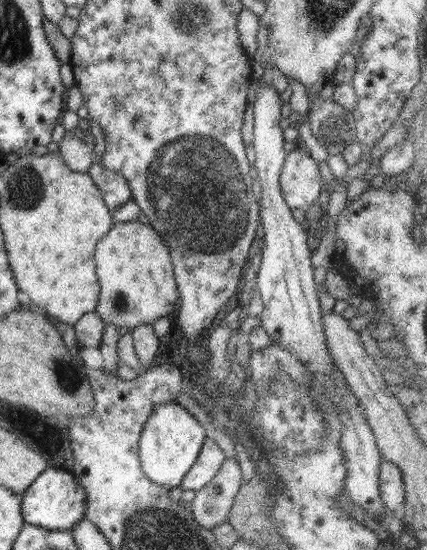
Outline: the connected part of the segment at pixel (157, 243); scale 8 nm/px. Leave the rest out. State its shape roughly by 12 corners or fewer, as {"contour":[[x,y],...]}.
{"contour":[[115,221],[96,246],[104,322],[130,332],[176,313],[168,247]]}

